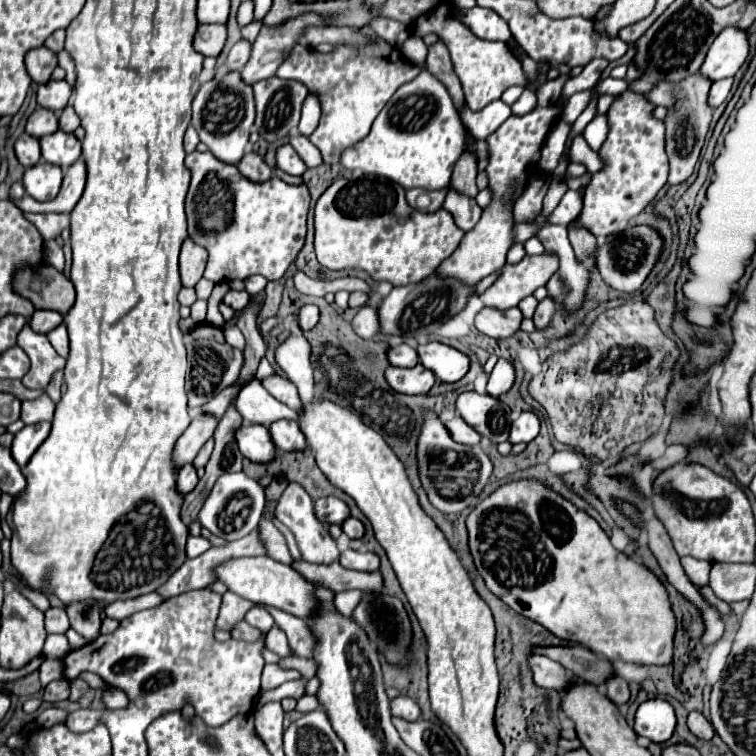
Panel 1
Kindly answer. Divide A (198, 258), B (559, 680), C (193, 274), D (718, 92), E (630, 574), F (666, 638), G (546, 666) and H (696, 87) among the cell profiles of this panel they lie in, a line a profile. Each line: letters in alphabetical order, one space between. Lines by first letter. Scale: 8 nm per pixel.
A C
B G
D
E F
H

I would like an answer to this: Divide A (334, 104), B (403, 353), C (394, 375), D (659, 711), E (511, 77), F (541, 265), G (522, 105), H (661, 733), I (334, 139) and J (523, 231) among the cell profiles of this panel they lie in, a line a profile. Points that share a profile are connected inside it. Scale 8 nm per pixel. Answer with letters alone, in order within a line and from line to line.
A I
B
C
D H
E
F
G
J

